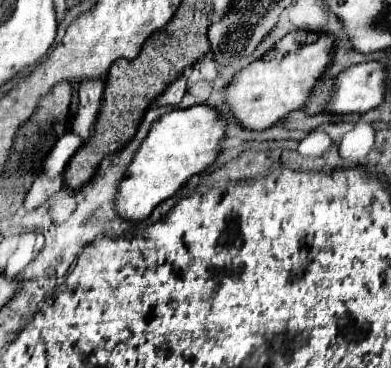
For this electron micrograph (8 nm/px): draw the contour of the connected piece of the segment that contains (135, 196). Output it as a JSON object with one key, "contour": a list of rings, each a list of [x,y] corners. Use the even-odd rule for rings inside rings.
{"contour":[[[193,106],[193,108],[175,108],[163,118],[159,118],[141,148],[137,150],[133,162],[129,164],[127,176],[117,192],[117,214],[127,220],[143,220],[153,208],[173,196],[191,176],[209,168],[219,152],[221,142],[225,140],[227,122],[213,106]]]}

